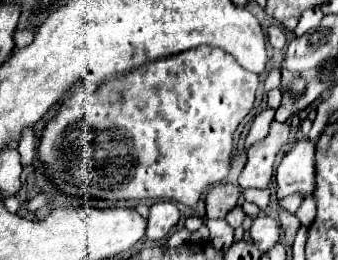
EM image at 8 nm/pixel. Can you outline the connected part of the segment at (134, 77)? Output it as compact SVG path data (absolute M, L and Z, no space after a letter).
M193 48L191 52L183 52L179 56L171 56L165 60L157 60L151 64L145 64L141 68L137 68L135 72L107 82L103 86L97 88L89 88L85 84L75 86L73 92L69 92L69 96L63 100L59 114L47 122L47 126L43 128L41 134L41 142L39 142L39 160L47 166L47 176L53 180L53 184L65 192L65 194L77 194L77 196L95 196L95 198L107 198L107 200L143 200L143 198L161 198L161 200L171 200L171 202L179 202L183 206L195 208L199 198L203 194L207 194L207 190L215 184L227 178L229 172L229 154L233 148L233 132L239 126L239 122L251 112L253 102L255 102L255 90L259 84L259 76L247 72L245 68L241 68L233 56L227 56L227 52L219 50L219 48Z

